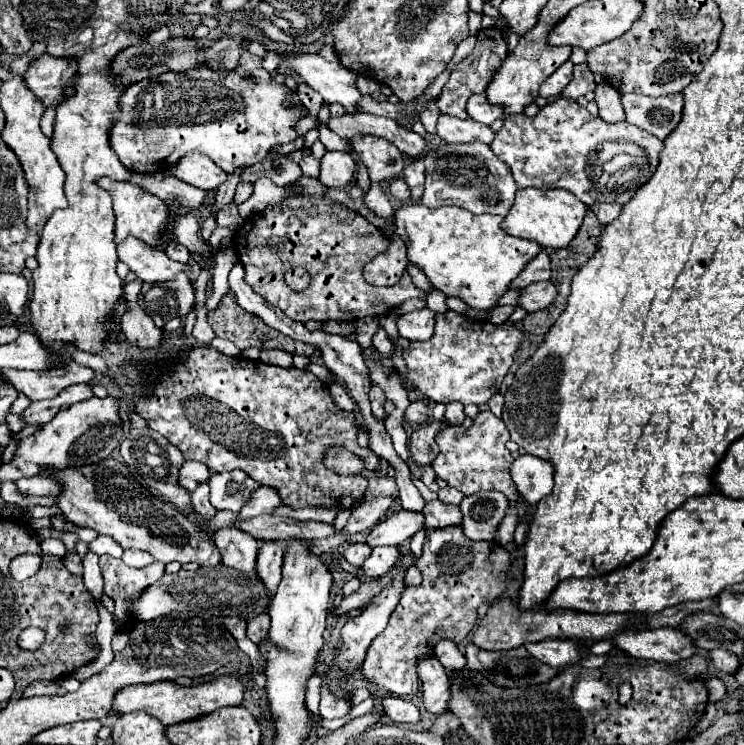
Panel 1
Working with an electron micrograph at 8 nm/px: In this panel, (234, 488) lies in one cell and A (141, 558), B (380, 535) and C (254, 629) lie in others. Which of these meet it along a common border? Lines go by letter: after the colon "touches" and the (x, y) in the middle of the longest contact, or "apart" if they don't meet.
A: apart
B: apart
C: apart

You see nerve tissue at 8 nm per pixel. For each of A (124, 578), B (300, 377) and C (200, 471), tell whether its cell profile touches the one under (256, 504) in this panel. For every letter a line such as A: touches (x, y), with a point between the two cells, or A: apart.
A: apart
B: touches (276, 489)
C: apart

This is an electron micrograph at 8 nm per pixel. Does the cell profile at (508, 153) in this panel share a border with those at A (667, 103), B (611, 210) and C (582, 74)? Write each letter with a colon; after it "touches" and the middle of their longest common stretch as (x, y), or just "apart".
A: touches (644, 129)
B: touches (606, 202)
C: touches (569, 97)

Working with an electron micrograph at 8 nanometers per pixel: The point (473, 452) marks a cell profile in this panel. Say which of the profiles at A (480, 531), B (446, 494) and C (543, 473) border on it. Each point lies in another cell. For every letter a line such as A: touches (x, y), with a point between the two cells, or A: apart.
A: touches (506, 508)
B: touches (456, 489)
C: touches (514, 481)

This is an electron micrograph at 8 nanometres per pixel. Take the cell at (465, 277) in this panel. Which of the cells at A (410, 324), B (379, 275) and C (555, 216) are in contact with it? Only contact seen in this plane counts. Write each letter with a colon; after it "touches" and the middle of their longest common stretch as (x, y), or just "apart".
A: apart
B: touches (403, 244)
C: touches (519, 237)

